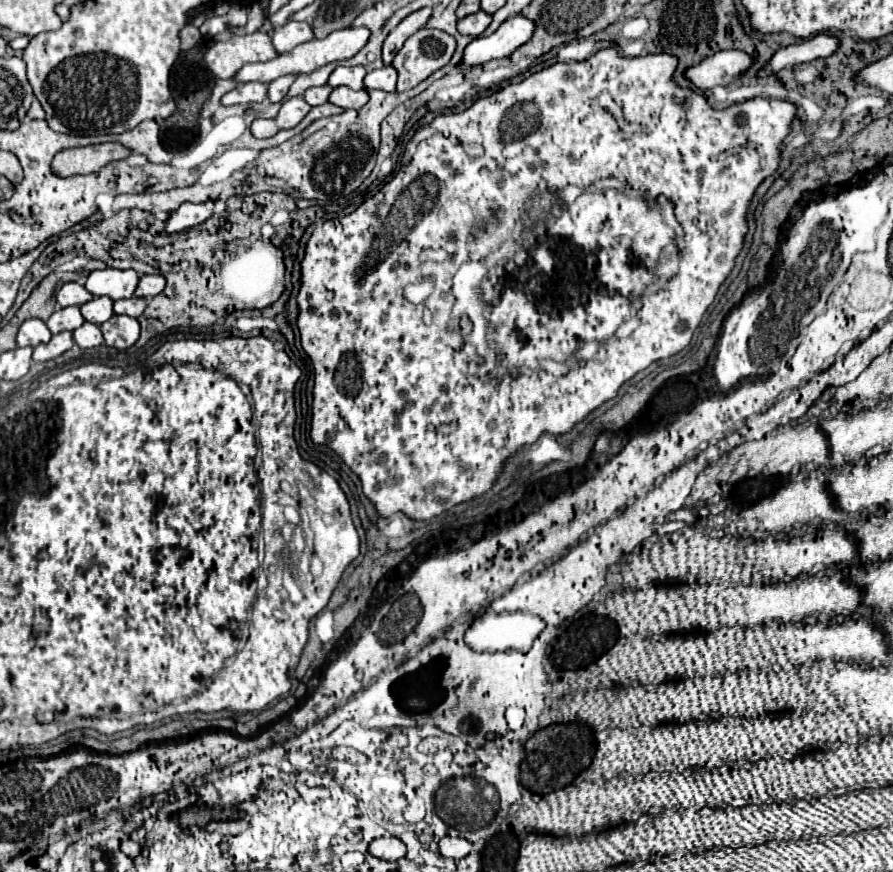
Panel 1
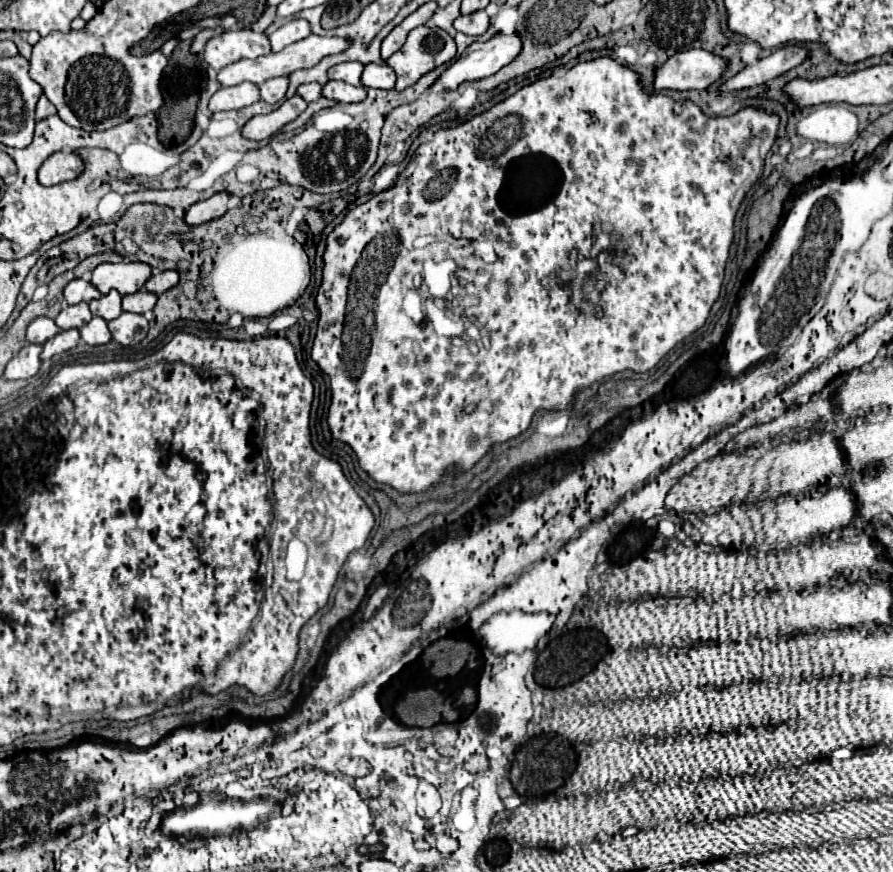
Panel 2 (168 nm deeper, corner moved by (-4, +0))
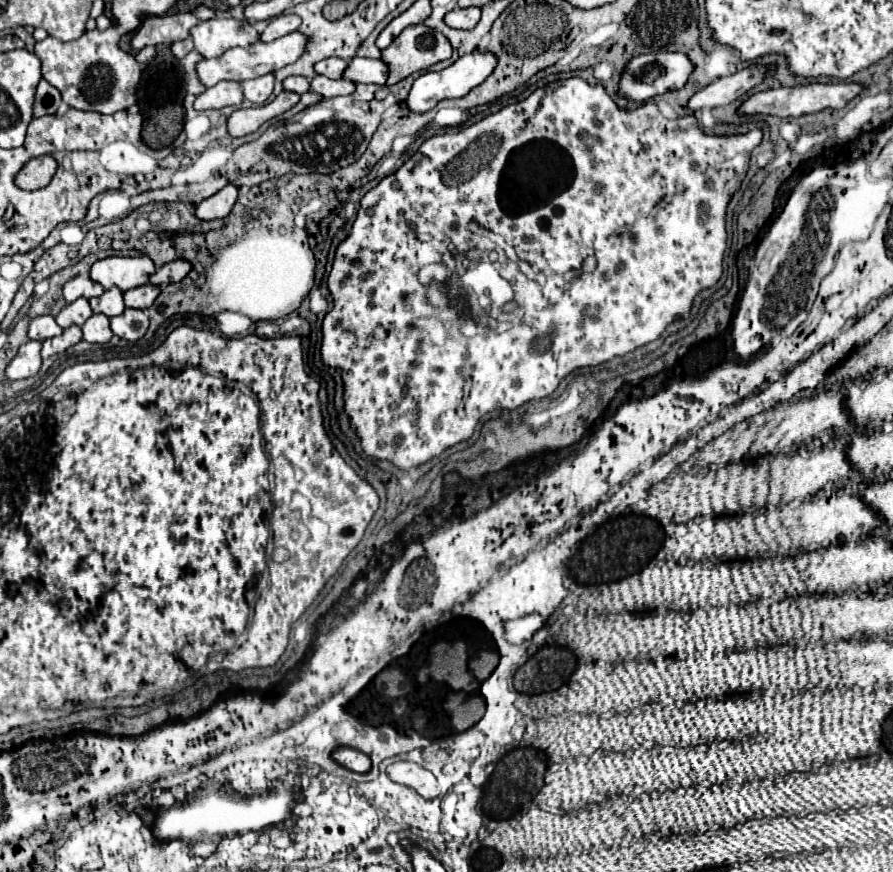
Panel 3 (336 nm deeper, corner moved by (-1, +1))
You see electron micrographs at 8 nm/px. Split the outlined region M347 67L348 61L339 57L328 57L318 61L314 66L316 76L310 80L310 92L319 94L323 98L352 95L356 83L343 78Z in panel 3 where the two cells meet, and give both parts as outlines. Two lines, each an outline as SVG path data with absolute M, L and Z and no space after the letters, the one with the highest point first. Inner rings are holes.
M328 57L323 61L318 61L314 68L316 74L329 77L329 79L341 79L347 70L348 61L339 57Z
M318 74L310 82L310 92L319 94L323 98L352 95L356 89L356 83L352 83L349 79L329 79Z

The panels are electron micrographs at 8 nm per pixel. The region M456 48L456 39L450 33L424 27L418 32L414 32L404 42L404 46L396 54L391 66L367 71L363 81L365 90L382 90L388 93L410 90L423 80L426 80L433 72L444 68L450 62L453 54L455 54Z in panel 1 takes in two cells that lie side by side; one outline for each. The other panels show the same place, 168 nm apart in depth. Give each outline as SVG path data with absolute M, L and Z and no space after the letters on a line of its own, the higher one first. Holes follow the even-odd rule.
M424 27L418 30L418 32L414 32L404 42L404 46L396 54L391 64L398 74L397 92L405 92L405 90L414 88L414 86L426 80L433 72L444 68L450 62L453 54L455 54L456 48L456 39L450 33L443 30Z
M384 66L379 70L368 70L364 78L365 90L382 90L384 92L397 91L397 71L391 66Z

